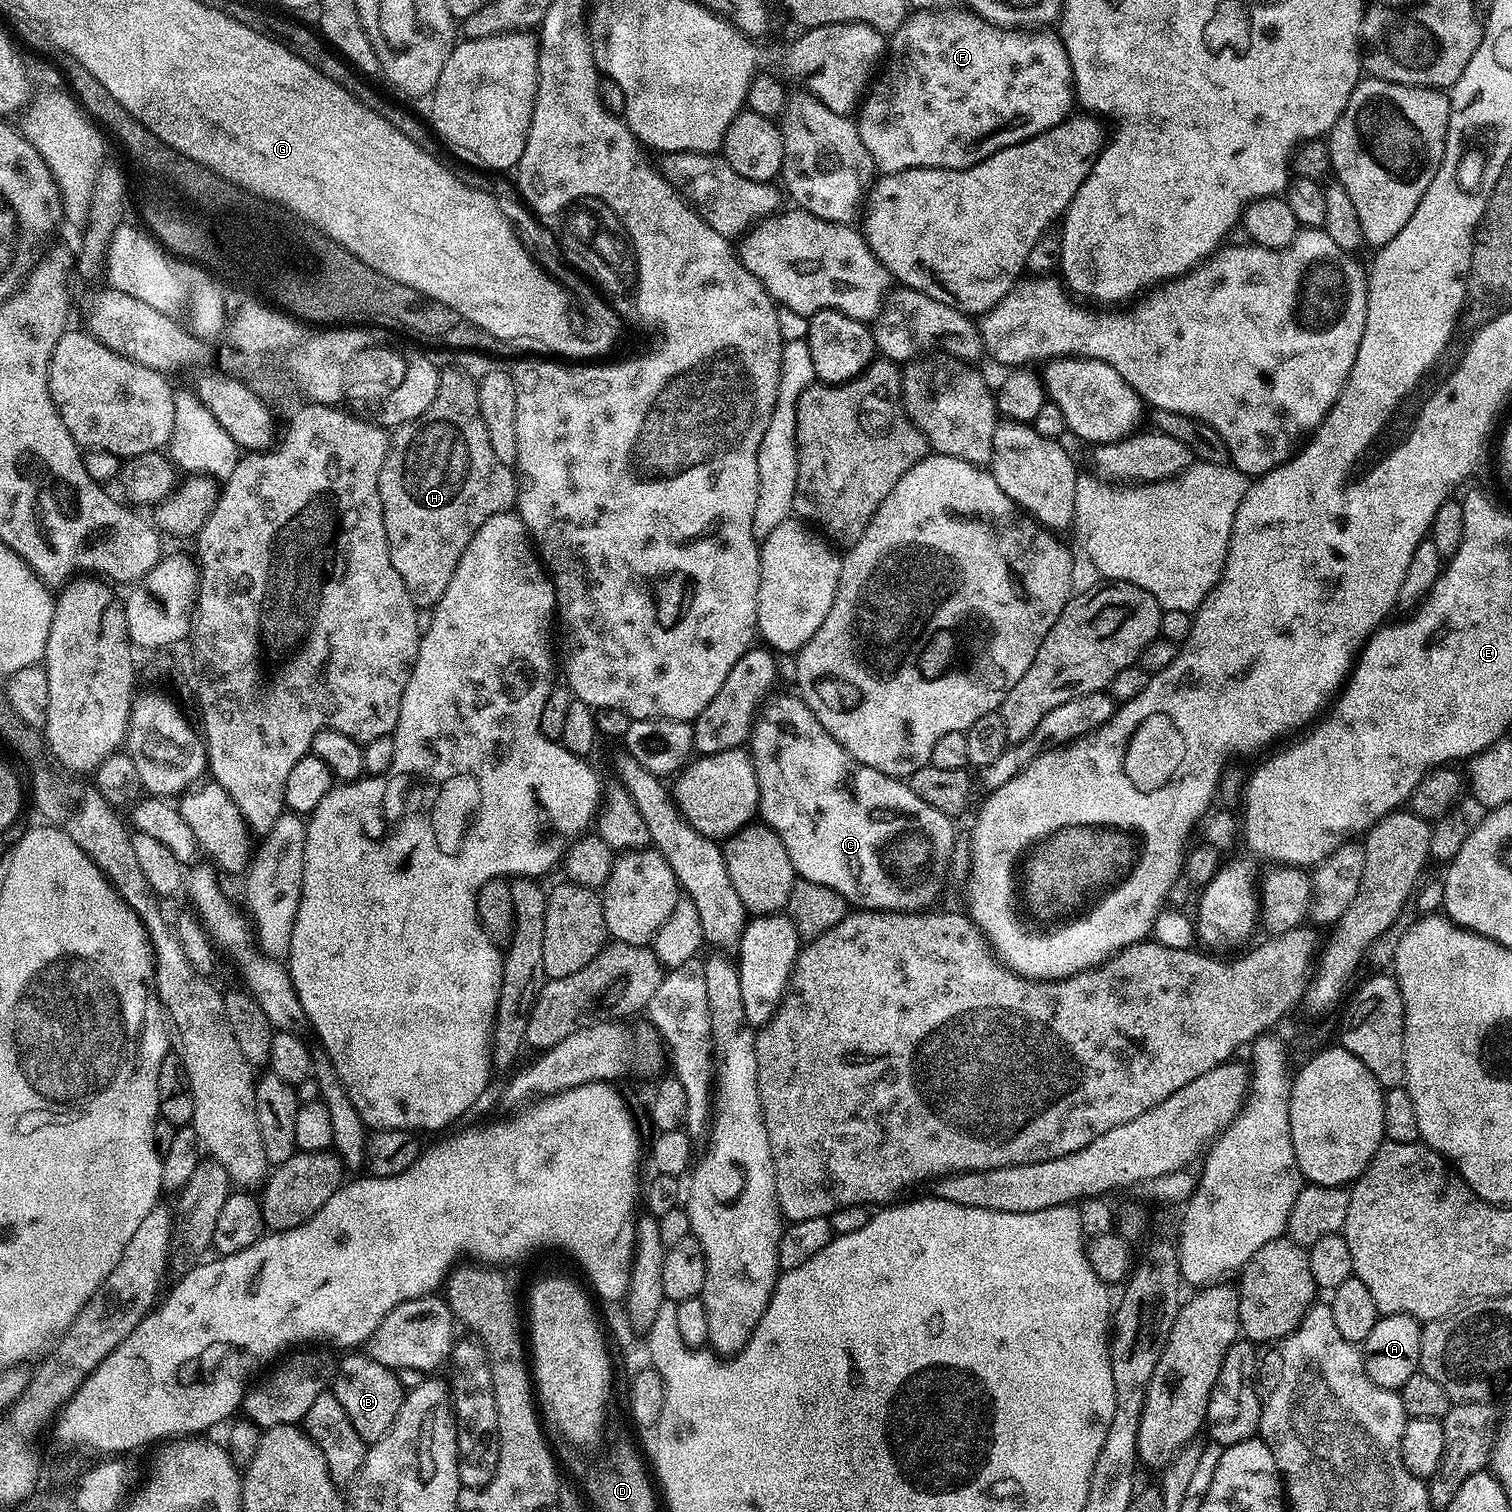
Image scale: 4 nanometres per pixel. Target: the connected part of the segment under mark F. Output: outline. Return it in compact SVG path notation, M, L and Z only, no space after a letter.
M916 10L911 13L905 19L902 26L898 26L896 32L891 33L890 43L886 48L886 65L888 64L888 69L884 72L884 81L880 85L877 83L875 87L871 89L865 95L862 103L858 108L858 119L856 120L856 128L860 132L860 137L862 138L862 146L866 146L866 150L870 150L870 158L874 163L876 163L877 169L881 173L891 174L893 172L901 172L902 170L910 170L911 168L969 168L974 166L978 162L982 162L986 158L990 158L990 154L994 154L998 150L1002 150L1006 146L1014 146L1018 142L1023 140L1029 140L1034 138L1038 134L1043 132L1049 132L1054 126L1058 126L1063 120L1068 119L1070 113L1074 108L1074 89L1072 86L1072 67L1068 61L1068 55L1064 49L1064 43L1060 41L1059 35L1052 34L1052 36L1047 36L1049 33L1044 30L1003 30L995 26L989 26L979 19L973 18L968 14L960 14L964 16L940 16L944 14L937 14L932 10Z

